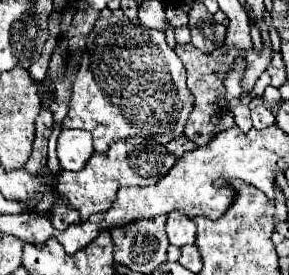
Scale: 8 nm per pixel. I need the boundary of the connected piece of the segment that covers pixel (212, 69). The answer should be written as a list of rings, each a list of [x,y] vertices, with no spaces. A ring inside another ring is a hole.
[[[192,43],[188,45],[178,45],[176,47],[176,55],[182,59],[186,71],[188,71],[188,89],[194,95],[194,111],[190,113],[188,125],[186,125],[186,137],[190,141],[194,141],[196,145],[206,145],[210,141],[210,135],[214,131],[214,127],[222,121],[222,117],[228,113],[228,103],[226,103],[226,87],[224,87],[224,79],[230,71],[230,67],[234,65],[234,59],[230,59],[228,55],[222,55],[220,49],[216,49],[210,55],[200,53]]]

